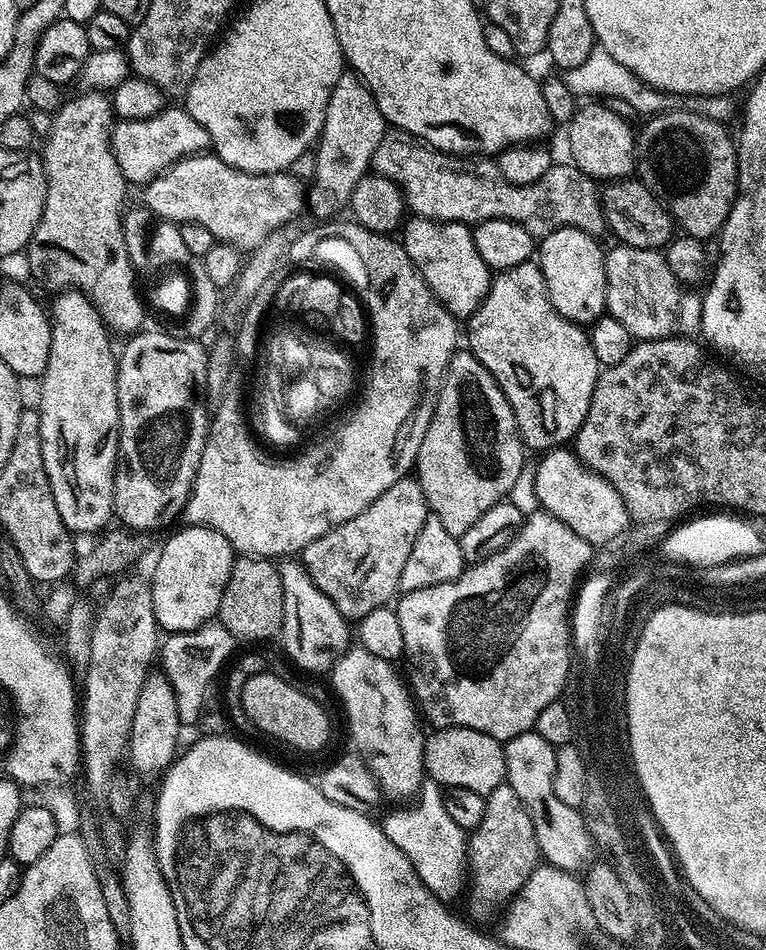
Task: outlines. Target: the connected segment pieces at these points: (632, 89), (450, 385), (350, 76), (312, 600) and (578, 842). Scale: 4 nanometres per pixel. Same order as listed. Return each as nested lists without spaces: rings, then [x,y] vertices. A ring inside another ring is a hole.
[[[599,46],[592,48],[586,58],[573,68],[563,69],[562,79],[566,86],[578,98],[603,98],[606,96],[622,98],[628,105],[634,106],[641,117],[656,116],[659,112],[689,112],[690,114],[702,114],[702,118],[710,118],[714,122],[727,125],[728,120],[737,119],[738,104],[736,108],[736,96],[723,92],[713,96],[702,94],[678,94],[677,92],[664,92],[660,88],[650,86],[642,78],[638,78],[629,68],[622,66],[614,54],[610,54]],[[588,96],[588,97],[584,97]]]
[[[457,350],[448,363],[444,385],[440,387],[440,397],[414,465],[414,478],[422,486],[429,513],[436,516],[438,522],[442,522],[449,534],[456,537],[466,534],[466,530],[470,530],[470,526],[474,526],[474,522],[478,522],[478,518],[482,518],[482,514],[490,510],[490,506],[509,499],[511,487],[526,470],[524,452],[526,453],[526,445],[520,439],[514,410],[506,394],[500,389],[490,370],[486,370],[486,366],[478,362],[472,351]]]
[[[346,70],[331,90],[323,130],[314,150],[315,178],[307,191],[306,204],[309,213],[316,216],[315,219],[331,219],[349,205],[354,187],[367,175],[373,154],[377,152],[387,133],[387,120],[374,102],[369,88],[355,73]]]
[[[284,558],[278,564],[282,578],[282,602],[284,603],[284,621],[280,627],[279,639],[284,640],[284,652],[300,668],[308,672],[327,673],[338,657],[347,651],[349,621],[314,586],[310,574],[304,569],[303,563],[296,558]]]
[[[535,730],[518,734],[518,738],[503,741],[506,758],[506,782],[522,798],[522,806],[530,814],[530,822],[534,822],[534,834],[540,847],[541,857],[556,868],[573,874],[589,867],[593,859],[594,843],[584,823],[581,809],[571,808],[554,798],[554,762],[556,748],[546,738],[542,738]]]

